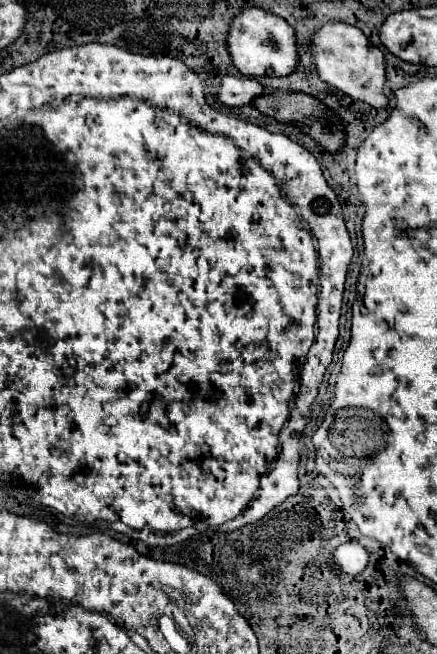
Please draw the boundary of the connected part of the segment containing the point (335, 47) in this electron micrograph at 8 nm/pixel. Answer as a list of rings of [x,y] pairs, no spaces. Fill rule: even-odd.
[[[327,22],[327,26],[319,28],[313,34],[309,52],[313,58],[315,70],[323,82],[341,90],[353,100],[367,102],[375,108],[387,106],[387,98],[383,94],[383,82],[385,82],[383,52],[375,48],[359,28],[345,24],[345,22]]]

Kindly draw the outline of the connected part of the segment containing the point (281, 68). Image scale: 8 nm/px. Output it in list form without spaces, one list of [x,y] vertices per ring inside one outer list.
[[[251,4],[243,6],[241,12],[231,20],[227,50],[237,70],[245,76],[287,76],[297,66],[293,28],[285,22],[285,18]]]

